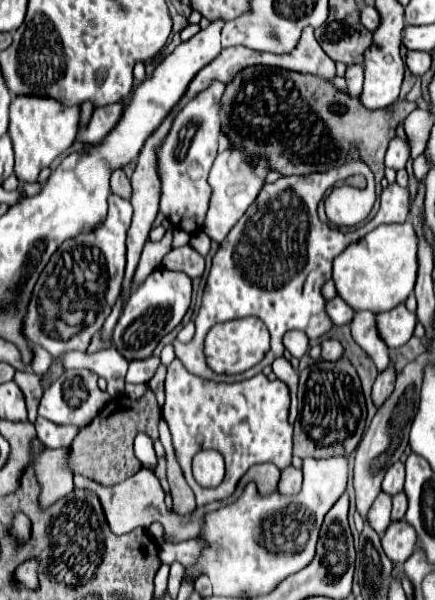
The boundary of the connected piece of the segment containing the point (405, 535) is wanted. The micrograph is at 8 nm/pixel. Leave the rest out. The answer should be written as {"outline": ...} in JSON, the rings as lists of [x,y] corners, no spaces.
{"outline":[[[393,521],[381,537],[381,547],[395,565],[403,565],[415,551],[415,545],[417,535],[413,527],[405,521]]]}

